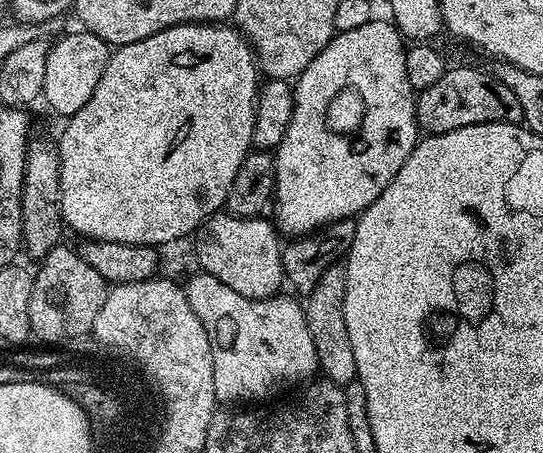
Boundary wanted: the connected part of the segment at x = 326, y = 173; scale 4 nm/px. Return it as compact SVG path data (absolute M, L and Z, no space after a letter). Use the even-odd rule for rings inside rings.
M376 19L365 23L362 27L353 27L353 31L344 33L336 32L328 40L327 46L304 67L293 85L295 102L293 103L293 115L289 119L289 127L285 127L285 139L273 150L275 159L275 196L273 198L274 224L280 234L286 235L310 235L326 226L333 225L337 221L345 221L368 209L385 191L385 187L401 171L405 159L413 152L421 140L419 122L415 119L415 98L417 90L409 83L409 71L405 71L405 57L408 46L405 38L398 28L390 20Z

